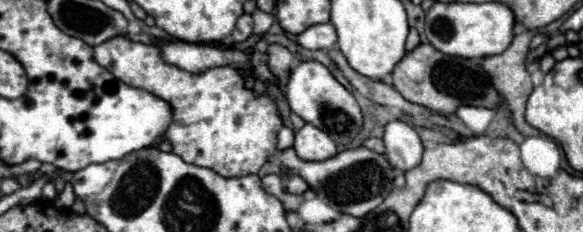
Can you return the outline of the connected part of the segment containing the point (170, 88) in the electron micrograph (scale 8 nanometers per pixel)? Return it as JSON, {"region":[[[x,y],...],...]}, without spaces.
{"region":[[[123,36],[95,46],[95,60],[117,80],[147,90],[171,104],[173,116],[163,140],[169,142],[171,152],[185,162],[211,168],[223,178],[239,178],[259,172],[259,168],[275,154],[277,132],[283,126],[277,106],[267,94],[255,98],[253,92],[243,86],[243,76],[237,70],[225,66],[211,68],[199,76],[189,74],[165,64],[157,48]]]}

